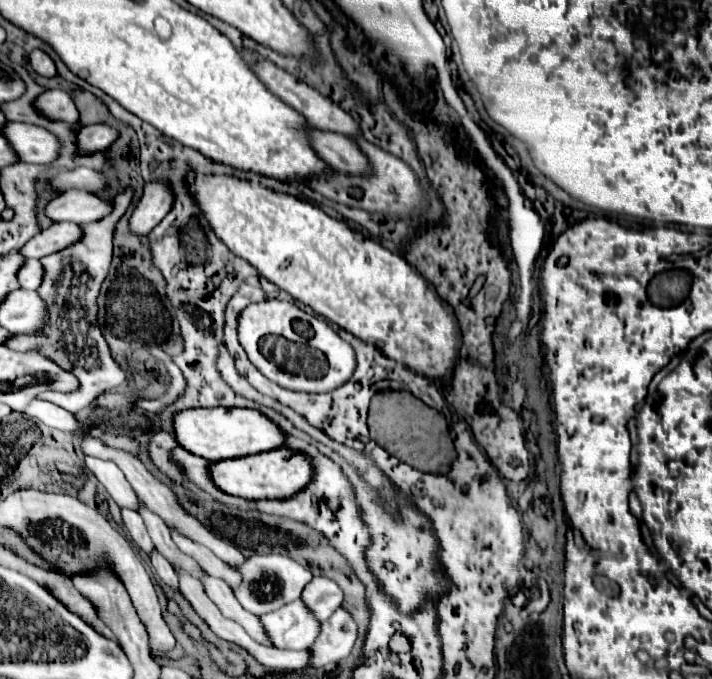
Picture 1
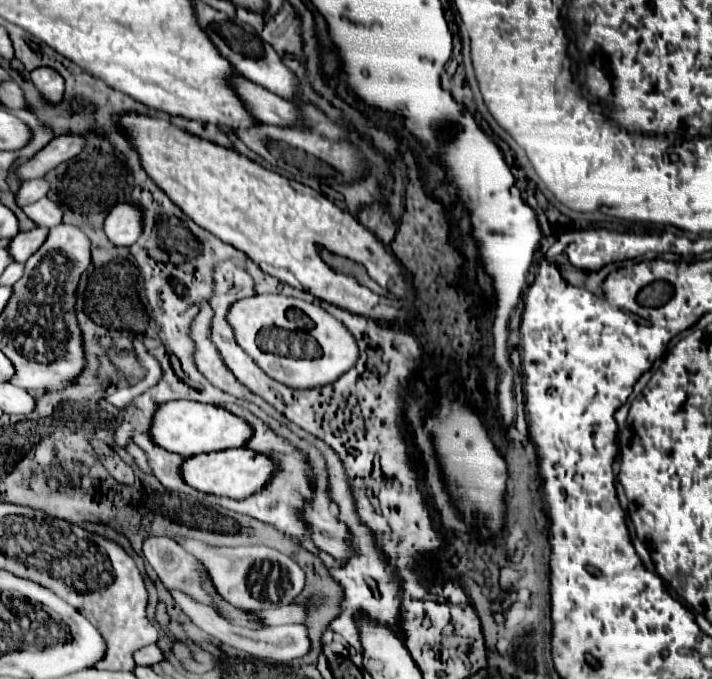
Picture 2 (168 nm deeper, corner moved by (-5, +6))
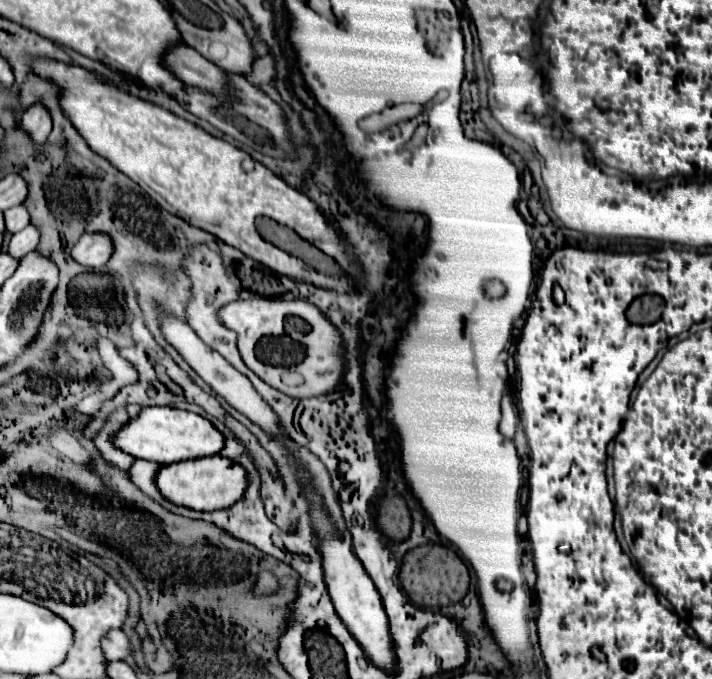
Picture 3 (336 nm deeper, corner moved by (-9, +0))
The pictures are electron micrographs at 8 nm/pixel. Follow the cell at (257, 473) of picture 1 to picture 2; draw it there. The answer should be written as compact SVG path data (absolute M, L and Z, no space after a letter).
M230 448L230 450L210 452L210 454L196 454L186 458L180 468L182 480L188 486L196 488L198 492L234 498L234 500L244 500L250 494L258 492L272 478L272 472L274 472L274 464L270 462L270 458L256 454L248 448Z

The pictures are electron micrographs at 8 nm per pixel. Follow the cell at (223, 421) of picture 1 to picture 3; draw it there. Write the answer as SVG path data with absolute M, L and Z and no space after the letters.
M144 408L136 418L128 420L128 424L116 434L116 446L134 458L158 462L160 466L168 466L174 462L204 458L212 454L220 454L224 448L224 434L206 418L178 408Z

